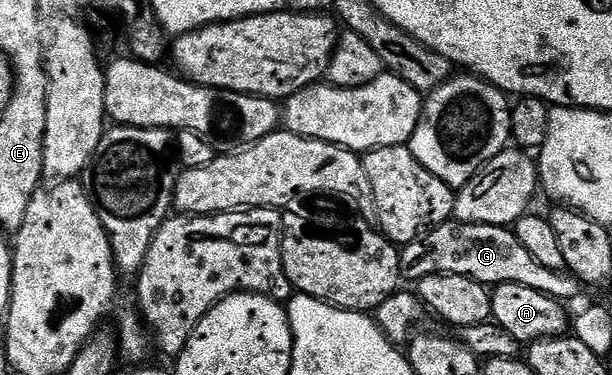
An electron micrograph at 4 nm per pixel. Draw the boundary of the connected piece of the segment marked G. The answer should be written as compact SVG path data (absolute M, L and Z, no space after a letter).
M449 219L441 225L420 234L416 240L400 249L400 276L405 282L421 281L426 275L466 275L478 283L495 287L506 283L518 283L522 287L534 287L542 295L550 295L555 301L568 303L582 290L582 282L567 271L550 271L542 267L522 243L515 232L506 225L466 223Z

